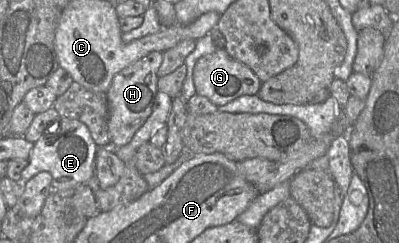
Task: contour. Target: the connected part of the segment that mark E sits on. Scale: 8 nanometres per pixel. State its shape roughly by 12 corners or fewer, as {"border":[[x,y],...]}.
{"border":[[61,117],[34,143],[27,181],[52,190],[89,184],[99,146],[88,127]]}

